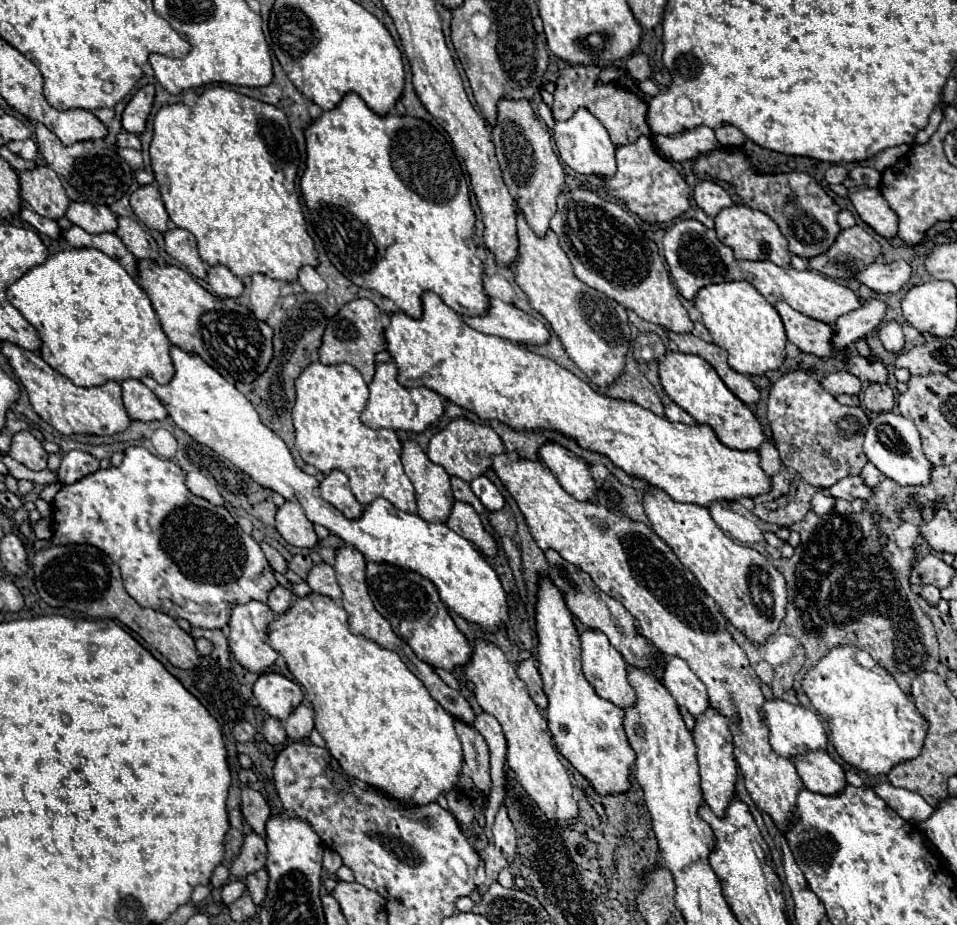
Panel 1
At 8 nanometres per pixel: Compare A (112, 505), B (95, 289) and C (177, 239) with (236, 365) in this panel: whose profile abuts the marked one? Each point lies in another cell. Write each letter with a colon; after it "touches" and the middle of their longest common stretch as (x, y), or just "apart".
A: apart
B: touches (153, 310)
C: touches (188, 271)

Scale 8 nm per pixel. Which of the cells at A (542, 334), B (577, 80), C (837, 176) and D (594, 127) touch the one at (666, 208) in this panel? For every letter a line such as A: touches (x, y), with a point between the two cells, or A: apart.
A: apart
B: touches (633, 141)
C: apart
D: touches (615, 163)

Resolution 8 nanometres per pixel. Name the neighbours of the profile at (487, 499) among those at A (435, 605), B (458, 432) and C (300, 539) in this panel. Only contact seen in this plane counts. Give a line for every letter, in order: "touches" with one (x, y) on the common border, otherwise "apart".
A: apart
B: touches (476, 477)
C: apart

